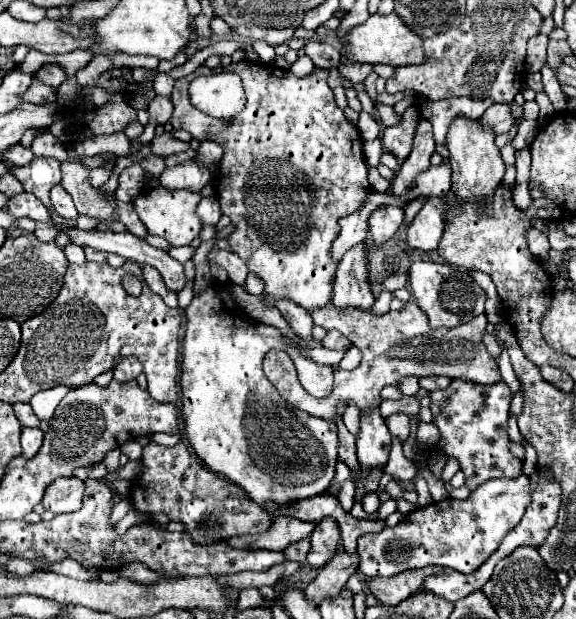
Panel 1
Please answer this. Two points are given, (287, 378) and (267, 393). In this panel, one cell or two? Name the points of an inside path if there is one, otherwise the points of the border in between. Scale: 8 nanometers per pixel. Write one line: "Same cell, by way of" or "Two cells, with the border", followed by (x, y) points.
Two cells, with the border (263, 362), (264, 375), (277, 388), (279, 394), (292, 407), (295, 407)

